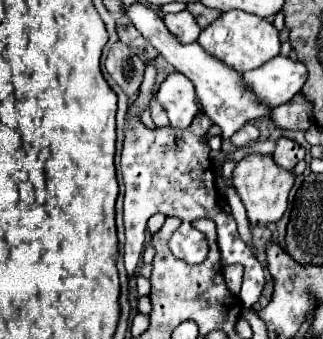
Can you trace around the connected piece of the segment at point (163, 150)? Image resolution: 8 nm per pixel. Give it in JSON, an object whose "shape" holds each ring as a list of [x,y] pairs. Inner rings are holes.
{"shape":[[[126,114],[124,124],[124,148],[120,170],[126,184],[126,246],[124,246],[124,264],[128,276],[134,276],[136,266],[142,256],[142,236],[146,232],[146,222],[150,216],[164,214],[176,216],[182,220],[212,218],[218,228],[218,248],[222,254],[224,266],[242,264],[244,266],[244,284],[240,290],[240,300],[246,308],[252,308],[264,288],[264,270],[254,258],[250,248],[238,236],[232,210],[224,196],[216,192],[216,172],[210,160],[210,146],[204,140],[212,120],[206,114],[200,114],[190,128],[176,130],[172,126],[148,128],[142,124],[140,116]]]}

